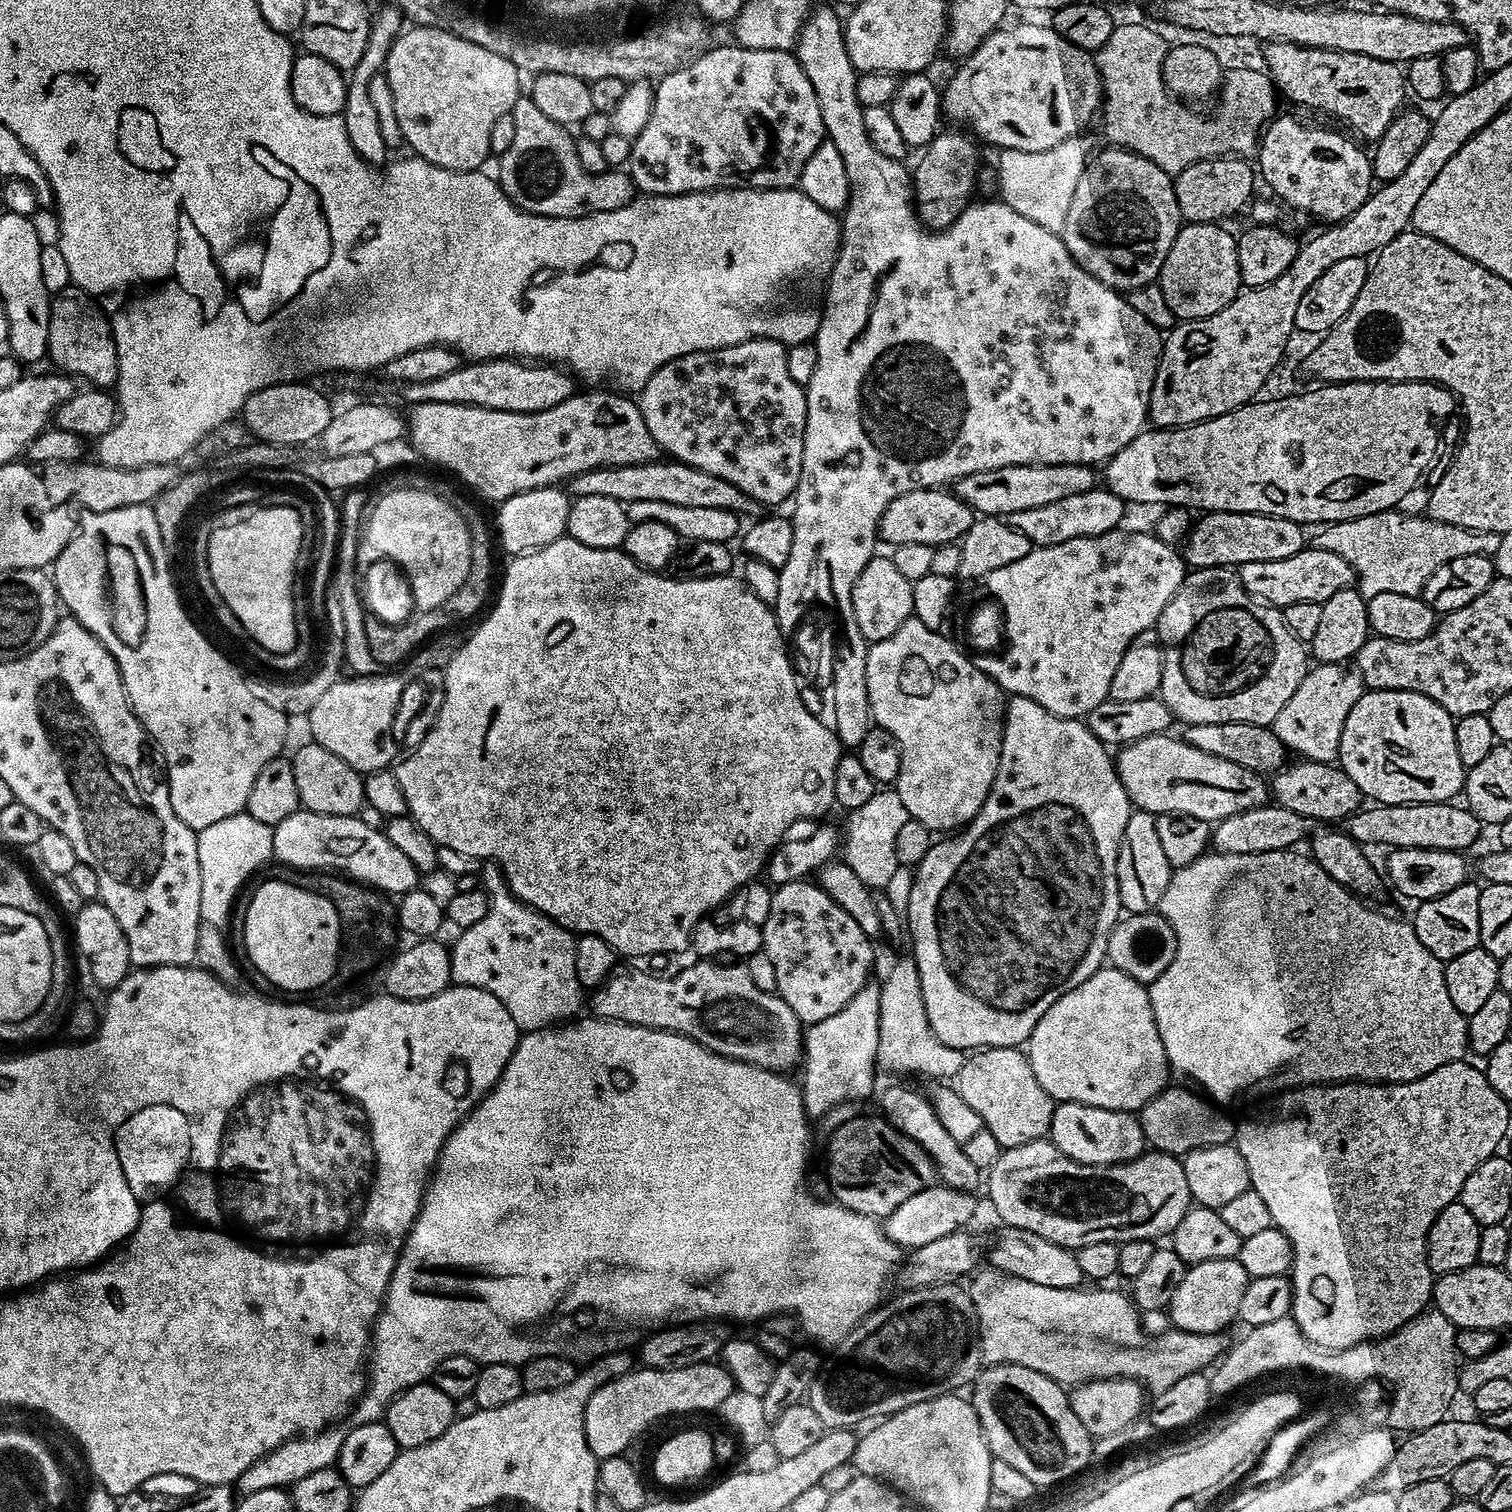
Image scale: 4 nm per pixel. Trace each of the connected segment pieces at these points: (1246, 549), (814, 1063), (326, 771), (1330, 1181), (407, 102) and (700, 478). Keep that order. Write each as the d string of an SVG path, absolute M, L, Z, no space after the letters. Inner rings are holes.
M1210 512L1201 517L1197 524L1195 521L1191 525L1182 544L1182 555L1193 569L1274 562L1278 558L1290 558L1306 546L1305 529L1286 518L1263 516L1257 512Z
M869 982L846 1002L842 1010L830 1014L830 1018L822 1018L822 1022L814 1022L804 1028L804 1055L802 1069L802 1091L804 1093L804 1113L808 1116L808 1124L816 1127L823 1134L831 1134L835 1128L850 1122L861 1115L862 1108L858 1105L872 1092L878 1073L878 1042L880 1041L880 984Z
M307 742L290 756L294 770L294 786L298 786L298 798L309 812L331 816L356 816L364 803L364 776L355 772L338 754L330 754L320 744Z
M1456 1060L1453 1064L1442 1066L1438 1070L1434 1070L1430 1074L1426 1074L1417 1080L1411 1080L1405 1084L1382 1084L1379 1082L1341 1082L1338 1084L1306 1084L1302 1088L1290 1088L1286 1092L1281 1092L1275 1097L1273 1104L1268 1104L1265 1108L1257 1110L1253 1116L1248 1116L1243 1121L1237 1123L1236 1135L1234 1143L1236 1149L1240 1151L1242 1162L1246 1162L1246 1170L1248 1171L1248 1183L1251 1191L1257 1192L1262 1198L1262 1202L1266 1202L1266 1206L1270 1209L1270 1218L1273 1225L1282 1230L1282 1234L1286 1234L1286 1238L1290 1238L1290 1246L1292 1247L1292 1270L1290 1279L1292 1282L1292 1310L1291 1319L1296 1321L1296 1325L1302 1330L1302 1334L1317 1348L1323 1348L1330 1352L1341 1352L1347 1348L1356 1348L1359 1344L1367 1344L1384 1339L1391 1332L1397 1332L1399 1328L1415 1320L1421 1312L1429 1307L1432 1298L1432 1285L1434 1277L1428 1259L1426 1258L1426 1242L1430 1234L1430 1226L1434 1226L1434 1218L1438 1218L1438 1214L1446 1206L1457 1203L1460 1198L1460 1191L1466 1182L1466 1178L1470 1178L1470 1174L1474 1174L1474 1170L1478 1170L1478 1166L1482 1166L1482 1162L1486 1162L1491 1156L1497 1155L1501 1151L1500 1143L1504 1140L1504 1135L1508 1132L1508 1108L1509 1101L1503 1100L1498 1094L1498 1090L1494 1090L1494 1086L1490 1086L1490 1082L1484 1076L1483 1071L1479 1067L1471 1068L1468 1062L1464 1060Z
M427 26L401 31L392 43L383 75L390 82L390 94L394 94L394 114L398 114L398 126L402 126L404 144L412 147L419 159L453 172L474 172L485 167L484 159L490 156L490 129L494 121L511 112L522 96L519 74L506 58L446 30Z
M671 458L651 460L648 464L595 468L571 477L571 484L570 492L573 497L602 494L623 505L630 502L670 502L670 506L699 506L709 510L730 510L745 517L752 516L748 518L759 517L762 512L762 505L738 490L738 486L726 482L724 478L714 478L714 474L706 474L706 470L698 470Z

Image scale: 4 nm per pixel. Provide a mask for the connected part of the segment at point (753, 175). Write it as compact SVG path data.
M718 44L706 52L703 52L699 57L691 61L685 66L676 69L672 73L669 73L663 78L657 81L653 91L653 102L651 116L647 120L646 126L643 127L642 133L633 139L631 158L628 163L628 173L632 178L633 185L645 195L661 195L661 196L679 196L682 193L694 192L697 190L715 190L718 188L730 188L730 187L751 187L751 188L791 188L799 181L802 174L802 166L806 162L806 158L810 158L810 154L818 148L820 144L825 143L826 133L824 130L824 123L822 122L822 110L818 110L818 98L814 94L814 86L810 82L810 78L806 77L805 71L802 70L801 64L797 61L795 53L790 50L786 51L772 51L772 50L750 50L749 48L743 48L737 44L730 44L730 46L724 46L724 44Z

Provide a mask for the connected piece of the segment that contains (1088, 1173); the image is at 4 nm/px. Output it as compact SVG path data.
M1051 1139L1031 1140L1022 1146L1003 1149L986 1172L988 1200L1000 1215L1000 1224L1021 1228L1068 1249L1090 1246L1090 1242L1125 1244L1128 1240L1155 1240L1167 1237L1193 1207L1186 1183L1184 1161L1169 1152L1145 1150L1138 1158L1121 1164L1083 1164L1058 1150Z

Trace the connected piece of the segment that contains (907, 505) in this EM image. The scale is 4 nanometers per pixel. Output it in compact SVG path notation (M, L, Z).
M939 487L919 488L894 498L894 502L886 506L880 519L878 536L881 541L889 540L892 544L951 545L963 537L973 519L972 509L956 497L955 491Z

